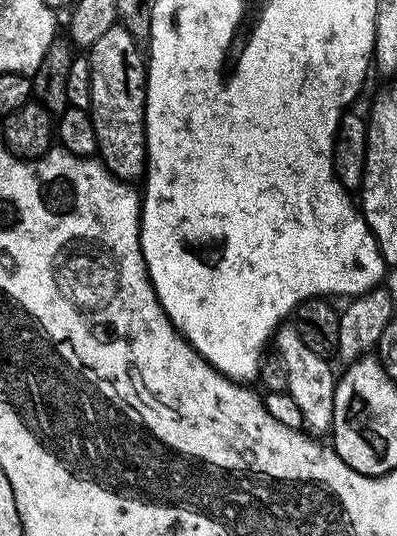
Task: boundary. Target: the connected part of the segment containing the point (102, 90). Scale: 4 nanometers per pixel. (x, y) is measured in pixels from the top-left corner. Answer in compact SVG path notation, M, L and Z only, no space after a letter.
M117 24L98 35L86 56L92 68L90 112L94 135L98 135L96 151L99 160L119 181L139 182L148 167L148 142L144 136L144 95L148 75L141 42L134 40L126 27Z

